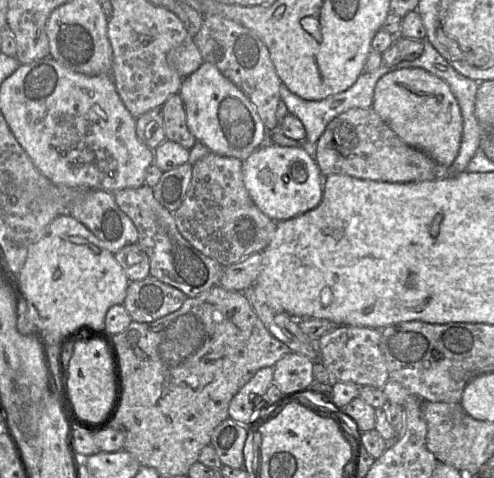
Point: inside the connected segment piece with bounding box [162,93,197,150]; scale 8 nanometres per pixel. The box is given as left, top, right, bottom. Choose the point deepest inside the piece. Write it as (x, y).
(174, 115)

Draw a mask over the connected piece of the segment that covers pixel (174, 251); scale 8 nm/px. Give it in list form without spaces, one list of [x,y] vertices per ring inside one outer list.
[[[144,184],[137,188],[124,188],[113,192],[113,196],[138,231],[137,244],[149,257],[149,276],[179,289],[187,297],[195,297],[219,285],[224,267],[198,251],[180,234],[173,213],[155,198],[151,187]]]

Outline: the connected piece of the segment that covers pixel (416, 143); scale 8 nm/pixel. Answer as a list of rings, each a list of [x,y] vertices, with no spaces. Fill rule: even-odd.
[[[421,68],[389,72],[376,83],[372,109],[405,144],[424,152],[445,167],[452,165],[461,144],[463,120],[459,105],[445,81]]]

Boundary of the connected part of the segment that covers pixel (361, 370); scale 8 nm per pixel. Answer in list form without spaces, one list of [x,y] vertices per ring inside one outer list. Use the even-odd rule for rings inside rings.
[[[340,325],[319,338],[322,364],[333,381],[383,388],[389,374],[381,351],[381,329]]]

